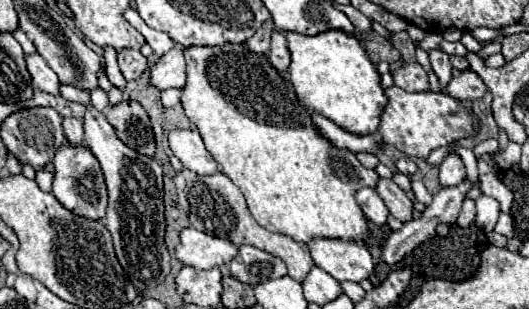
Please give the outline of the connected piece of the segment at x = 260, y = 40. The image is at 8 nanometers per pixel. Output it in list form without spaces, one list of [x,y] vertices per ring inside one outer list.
[[[267,21],[251,39],[247,39],[247,45],[249,45],[249,51],[253,53],[265,53],[269,51],[271,47],[271,33],[273,33],[273,21]]]

